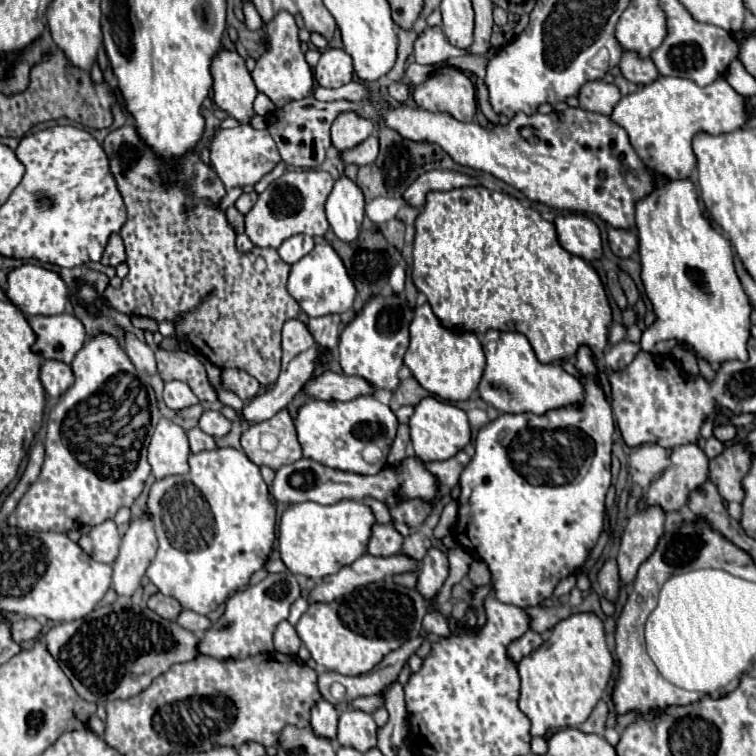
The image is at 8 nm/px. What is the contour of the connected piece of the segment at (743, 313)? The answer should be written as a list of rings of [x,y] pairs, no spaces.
[[[669,179],[657,185],[649,195],[635,205],[635,227],[639,237],[639,257],[641,257],[641,279],[645,293],[653,303],[657,323],[647,327],[641,336],[641,349],[653,355],[671,351],[677,343],[685,345],[697,357],[707,359],[713,367],[739,359],[747,361],[747,339],[749,339],[749,315],[751,305],[743,291],[743,285],[735,273],[733,265],[733,245],[717,229],[713,229],[709,217],[703,213],[703,203],[699,199],[697,187],[691,179]]]

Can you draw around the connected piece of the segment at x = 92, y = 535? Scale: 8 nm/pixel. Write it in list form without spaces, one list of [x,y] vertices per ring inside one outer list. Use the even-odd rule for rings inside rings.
[[[105,521],[105,523],[93,527],[87,535],[81,535],[79,547],[95,561],[111,565],[117,559],[119,541],[121,541],[121,537],[119,537],[117,525],[113,521]]]

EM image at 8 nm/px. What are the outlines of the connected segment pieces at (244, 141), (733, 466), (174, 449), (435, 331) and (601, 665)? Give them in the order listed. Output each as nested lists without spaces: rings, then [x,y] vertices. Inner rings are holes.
[[[239,125],[235,129],[219,129],[209,149],[211,149],[211,163],[215,167],[215,173],[219,175],[219,179],[227,189],[253,187],[263,175],[273,171],[275,165],[281,161],[269,131],[267,129],[257,131],[251,125]]]
[[[735,443],[709,463],[709,479],[715,483],[719,495],[725,501],[743,499],[741,479],[747,475],[751,467],[751,459],[753,455],[745,449],[745,445]]]
[[[161,419],[149,445],[149,465],[153,467],[153,475],[165,479],[169,475],[187,473],[187,459],[189,439],[185,429],[171,419]]]
[[[429,303],[415,307],[409,333],[411,341],[405,353],[405,365],[411,369],[419,385],[445,401],[467,401],[477,389],[485,369],[485,355],[479,337],[475,333],[453,333],[441,327]]]
[[[577,613],[563,619],[535,653],[519,661],[517,669],[521,675],[519,709],[529,717],[533,737],[545,737],[549,729],[579,727],[611,681],[613,657],[605,645],[601,619],[595,613]]]

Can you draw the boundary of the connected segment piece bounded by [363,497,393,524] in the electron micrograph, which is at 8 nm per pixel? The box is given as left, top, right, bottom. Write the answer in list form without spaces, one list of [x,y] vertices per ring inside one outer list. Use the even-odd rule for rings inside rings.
[[[370,497],[364,498],[363,502],[372,509],[377,523],[388,524],[393,521],[388,507],[383,502],[372,499]]]

